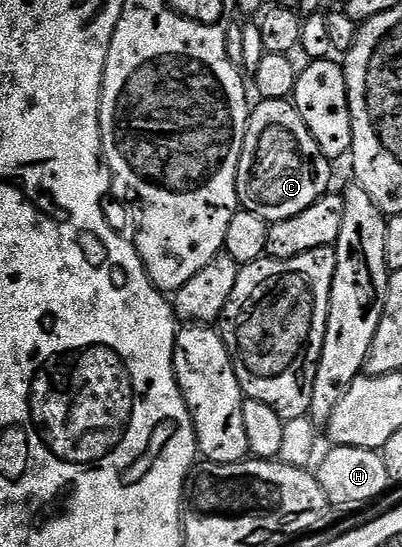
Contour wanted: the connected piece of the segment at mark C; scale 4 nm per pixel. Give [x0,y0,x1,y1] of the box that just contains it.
[236,98,333,224]

